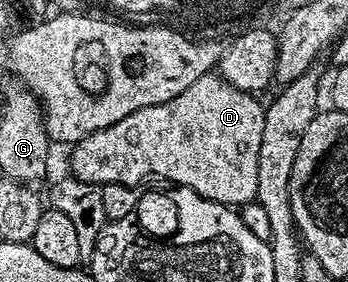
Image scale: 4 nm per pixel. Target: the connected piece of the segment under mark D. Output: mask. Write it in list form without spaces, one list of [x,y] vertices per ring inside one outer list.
[[[219,74],[198,77],[198,81],[178,93],[178,97],[162,105],[138,109],[130,113],[130,117],[122,117],[122,121],[76,142],[71,148],[71,174],[89,185],[121,183],[136,187],[143,179],[165,179],[165,184],[189,187],[210,201],[239,209],[253,202],[258,193],[258,149],[262,149],[265,104],[256,99],[259,98],[255,94],[230,85]]]

